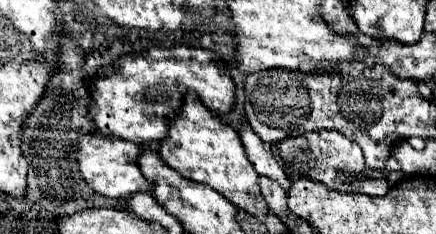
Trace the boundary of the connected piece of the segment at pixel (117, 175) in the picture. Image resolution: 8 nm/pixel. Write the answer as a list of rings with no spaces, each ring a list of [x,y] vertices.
[[[90,133],[78,139],[76,161],[80,165],[82,179],[94,189],[94,193],[104,195],[104,197],[114,197],[114,199],[128,199],[132,193],[150,191],[152,187],[152,183],[146,181],[144,175],[140,173],[140,167],[132,161],[132,157],[128,157],[128,155],[138,155],[138,153],[140,153],[140,145],[136,143]]]

